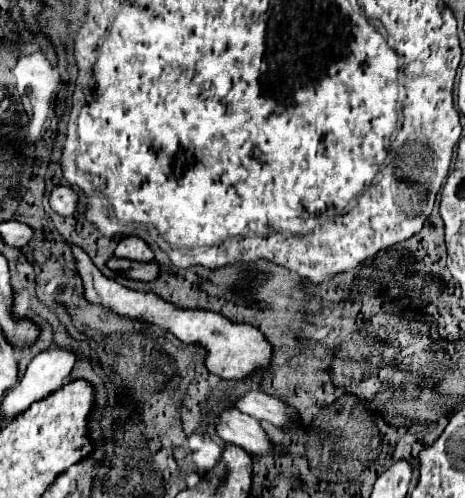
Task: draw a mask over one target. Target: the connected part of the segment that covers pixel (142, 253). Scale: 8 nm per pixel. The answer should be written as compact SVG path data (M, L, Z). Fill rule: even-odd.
M125 237L119 241L119 245L115 249L115 257L139 261L139 263L149 263L149 261L153 261L153 251L147 247L147 243L143 239Z

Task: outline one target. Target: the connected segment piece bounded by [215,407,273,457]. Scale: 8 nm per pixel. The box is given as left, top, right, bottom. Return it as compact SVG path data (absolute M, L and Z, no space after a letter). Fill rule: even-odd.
M235 407L223 409L215 421L215 431L225 443L235 443L259 457L269 455L273 445L261 429L259 421L239 413Z

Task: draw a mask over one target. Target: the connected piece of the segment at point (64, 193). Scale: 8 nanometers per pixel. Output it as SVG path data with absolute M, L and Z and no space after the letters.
M57 185L51 193L49 193L49 205L55 213L63 215L63 217L69 217L73 215L75 207L77 207L77 193L71 189L71 187L63 187L63 185Z

